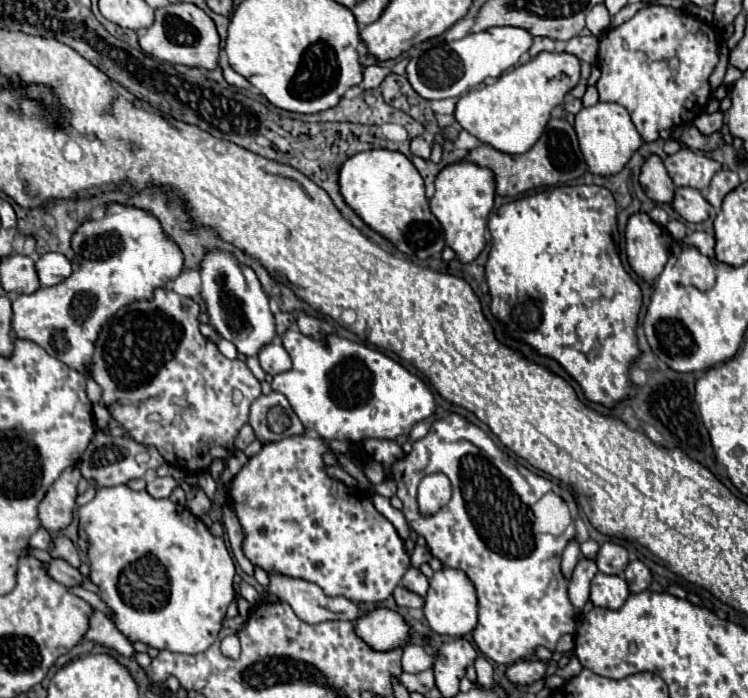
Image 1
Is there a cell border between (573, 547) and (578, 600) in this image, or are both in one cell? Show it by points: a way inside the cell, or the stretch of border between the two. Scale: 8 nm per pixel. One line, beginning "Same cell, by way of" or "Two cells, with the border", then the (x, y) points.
Two cells, with the border (568, 580), (572, 577), (573, 571), (582, 556)

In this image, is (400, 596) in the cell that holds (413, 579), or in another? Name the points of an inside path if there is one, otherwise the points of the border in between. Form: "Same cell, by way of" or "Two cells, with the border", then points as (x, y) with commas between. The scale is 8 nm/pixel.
Two cells, with the border (400, 586), (403, 586), (405, 589), (409, 589), (409, 591), (413, 591), (413, 593), (417, 593), (417, 595), (420, 595), (421, 597), (425, 598)

